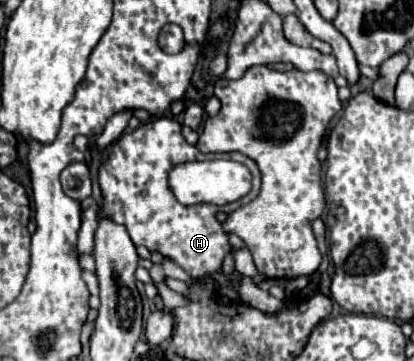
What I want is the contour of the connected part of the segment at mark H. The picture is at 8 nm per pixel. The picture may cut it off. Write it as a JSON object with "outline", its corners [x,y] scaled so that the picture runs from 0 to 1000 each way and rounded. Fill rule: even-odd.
{"outline":[[[379,324],[341,341],[326,363],[297,368],[268,407],[258,446],[239,463],[239,512],[249,529],[244,590],[307,629],[326,679],[350,679],[360,695],[384,695],[394,712],[432,729],[466,773],[490,773],[514,756],[534,756],[539,717],[558,695],[553,657],[524,612],[524,590],[558,590],[572,573],[611,557],[630,524],[630,485],[621,457],[582,424],[486,424],[457,402],[437,374],[437,346],[413,324]],[[490,440],[558,440],[587,452],[611,485],[606,529],[577,557],[519,573],[519,568],[437,568],[403,518],[403,479],[418,457],[447,446]]]}

